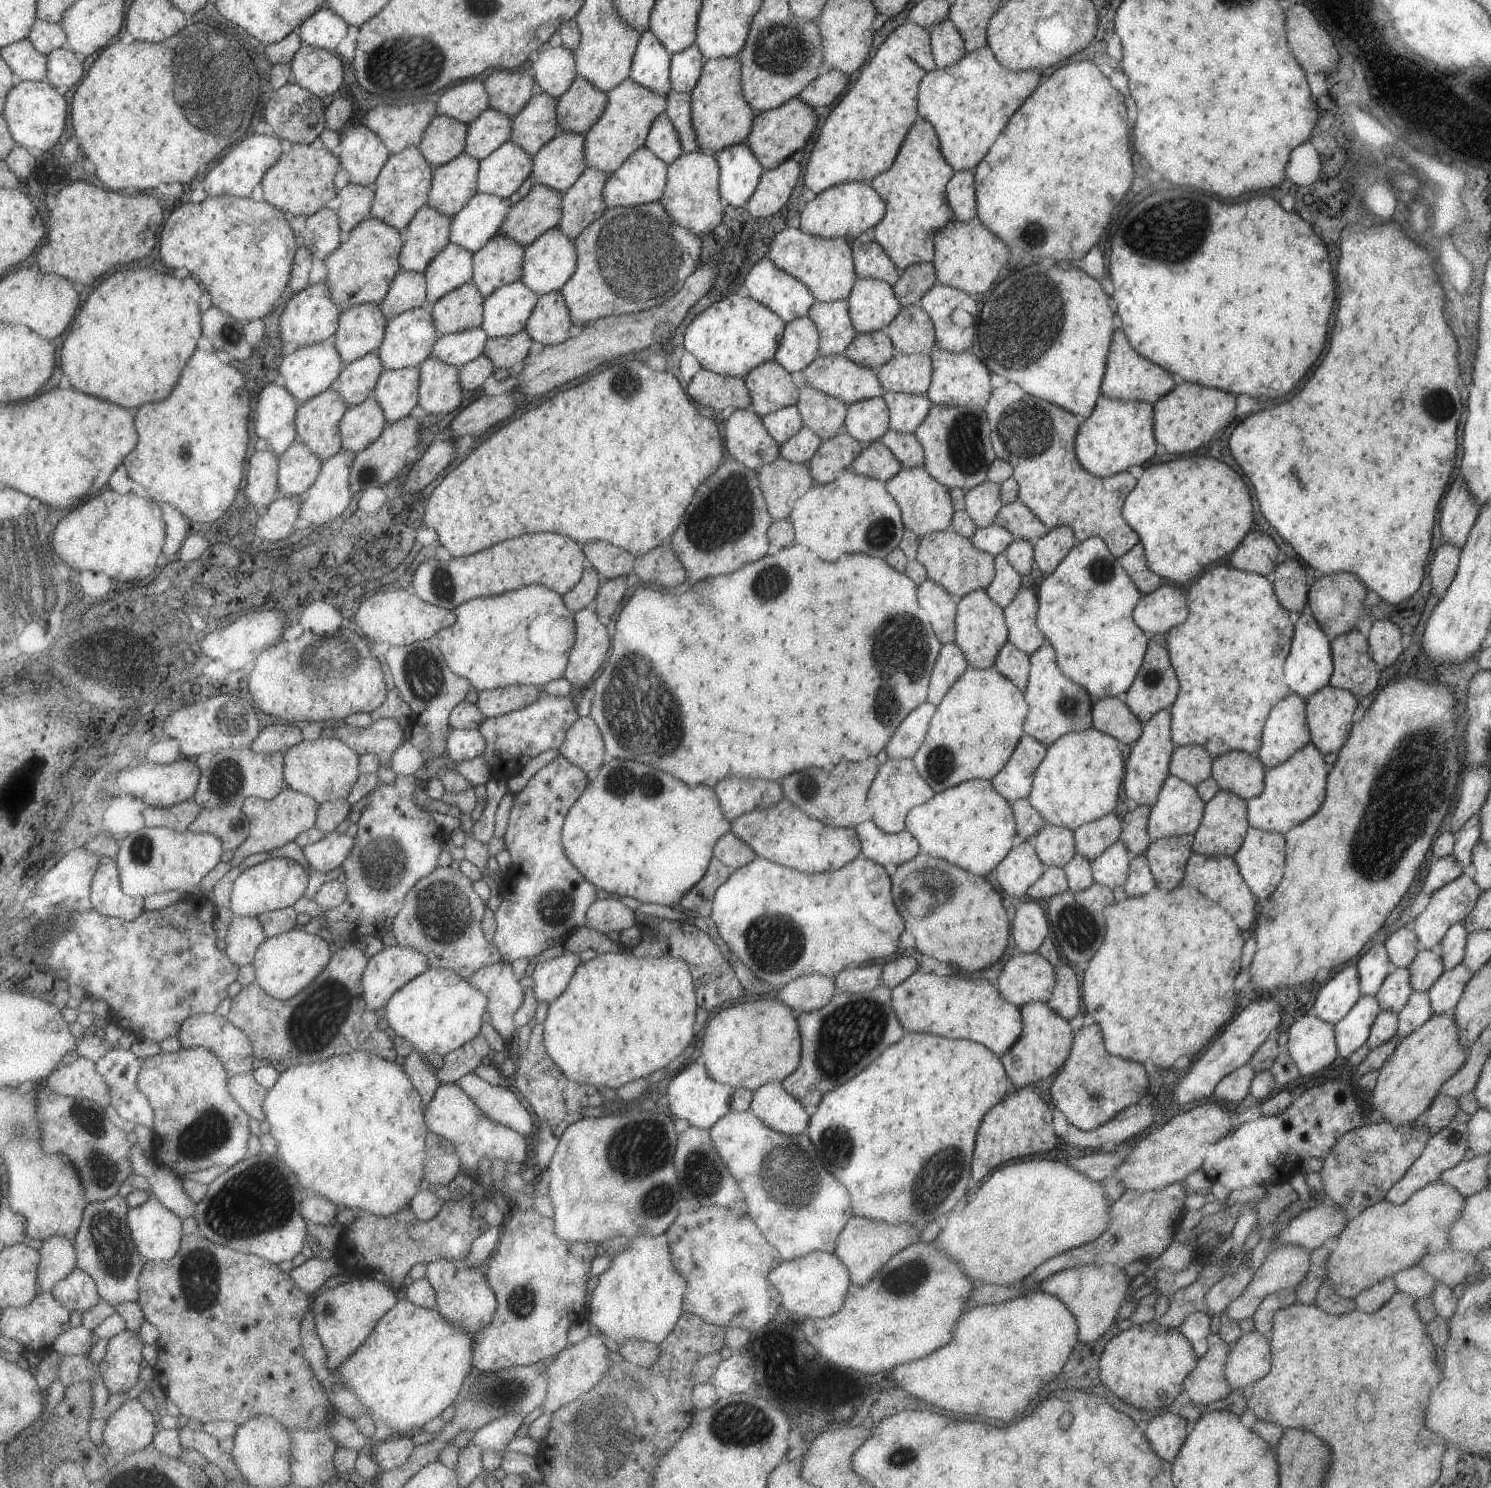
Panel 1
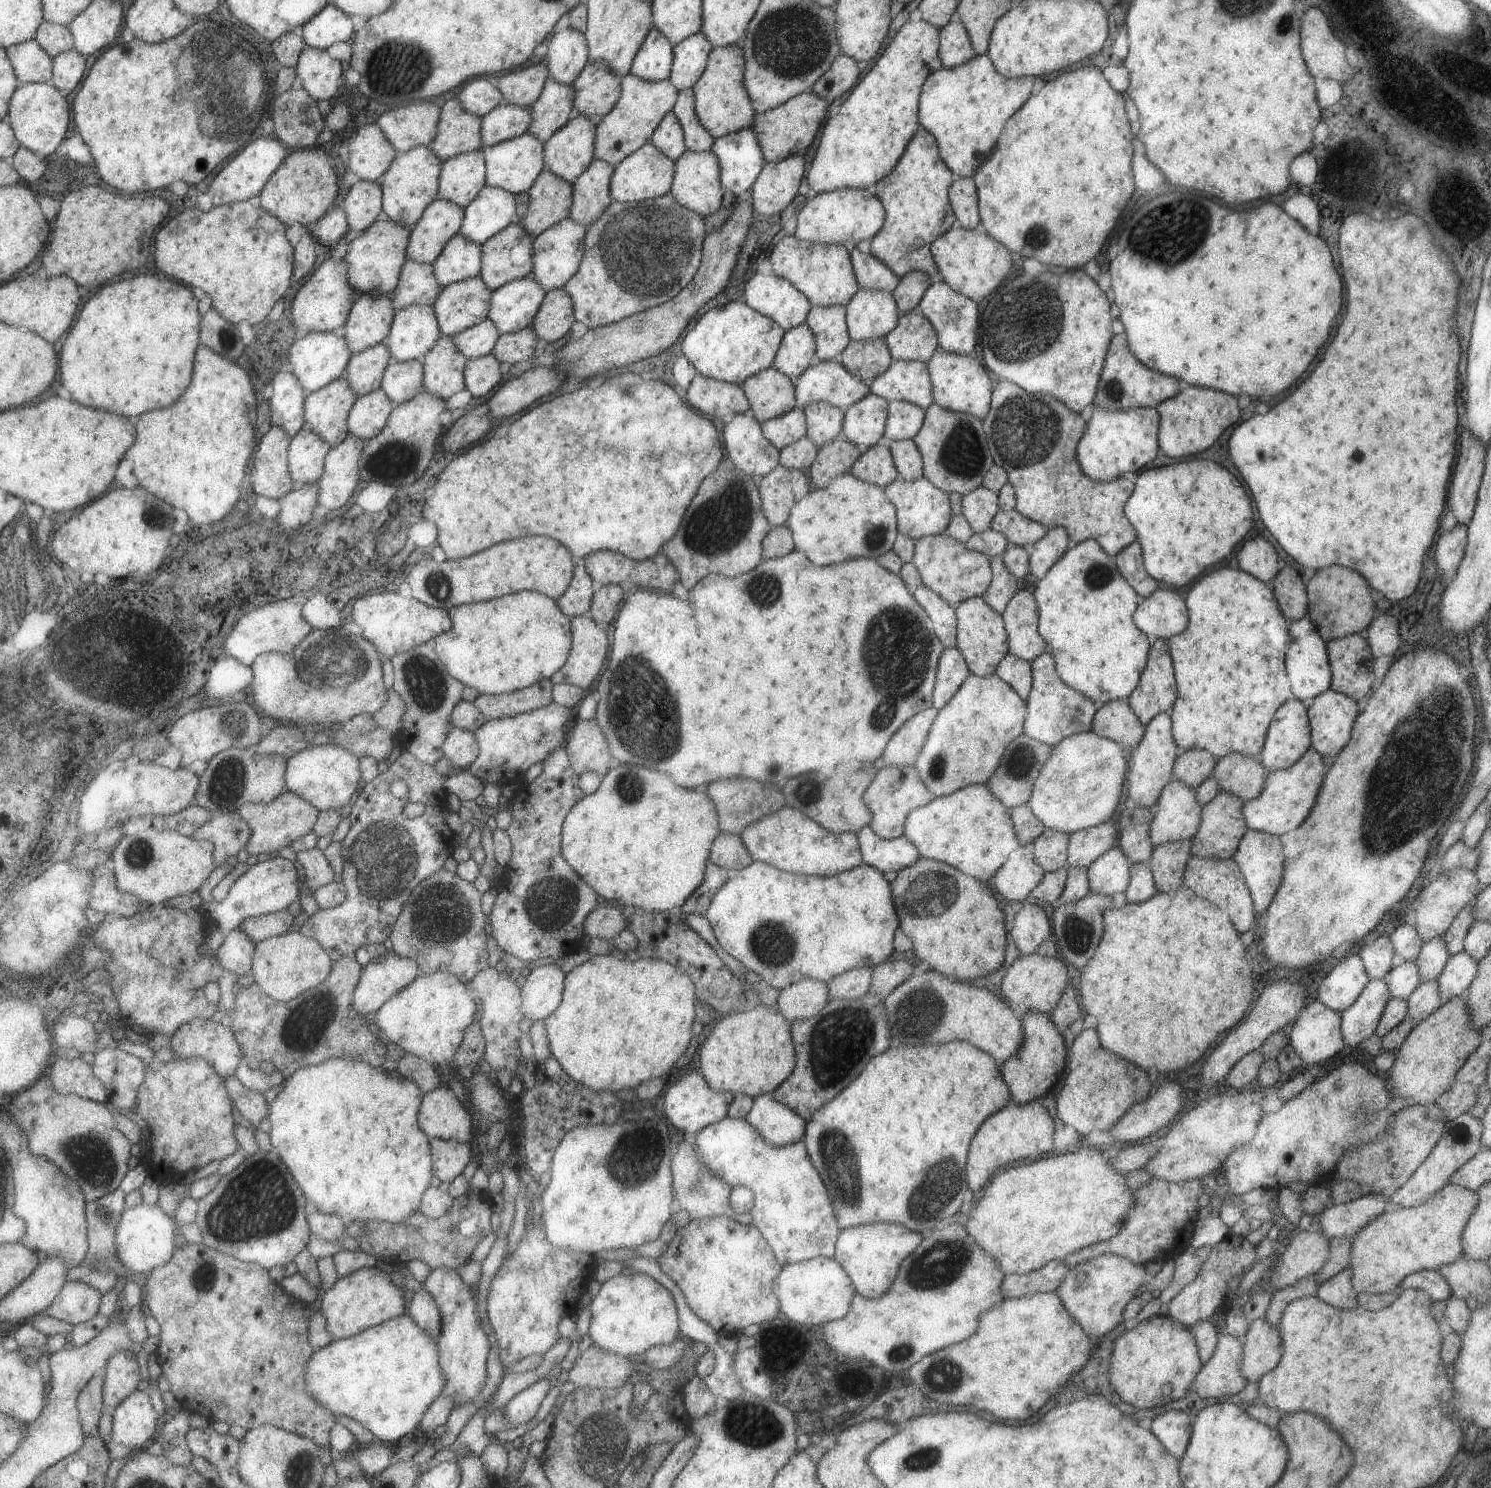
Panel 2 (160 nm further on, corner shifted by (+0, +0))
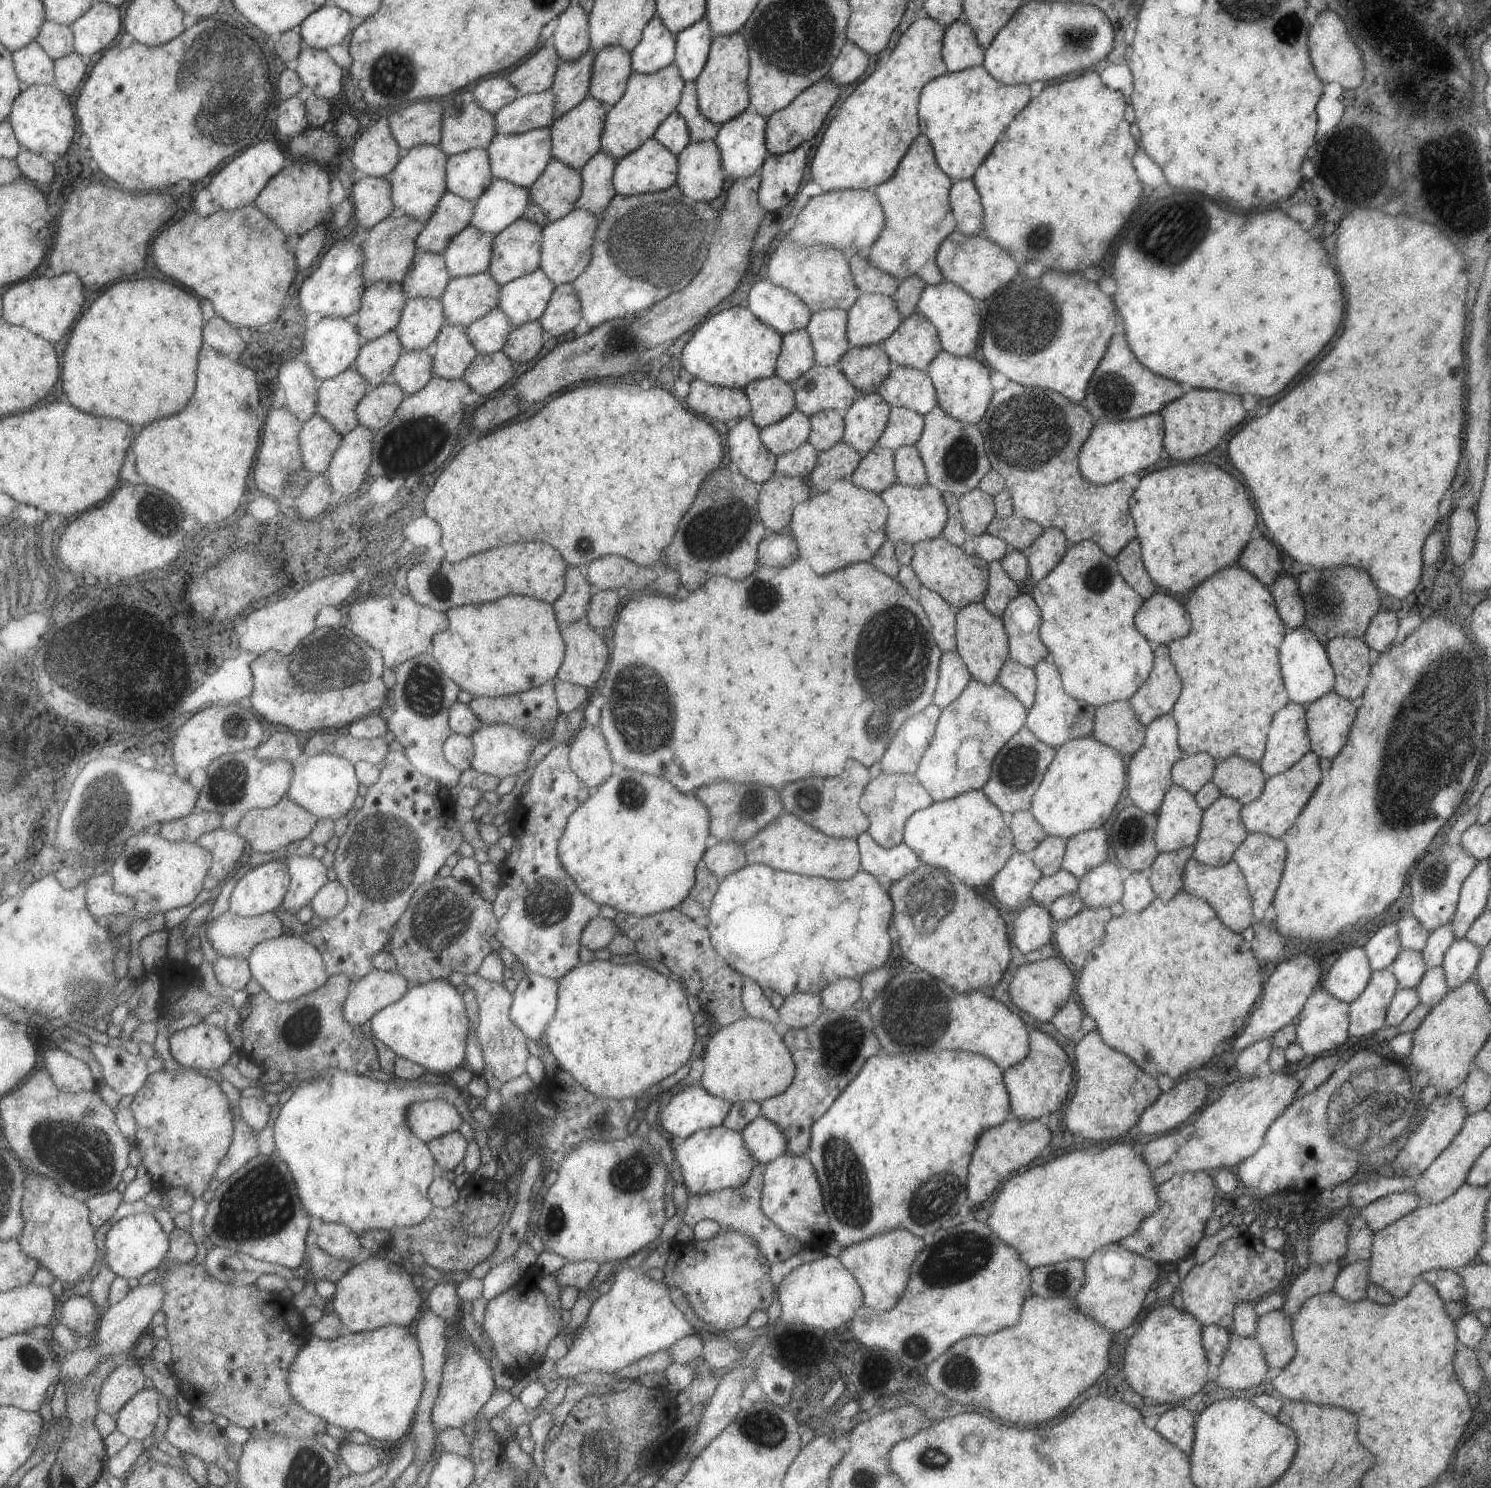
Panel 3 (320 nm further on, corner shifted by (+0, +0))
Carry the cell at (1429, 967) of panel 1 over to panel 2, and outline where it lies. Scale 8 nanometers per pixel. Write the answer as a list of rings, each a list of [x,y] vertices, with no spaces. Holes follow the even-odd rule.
[[[1441,936],[1424,941],[1416,956],[1420,982],[1436,979],[1443,970],[1450,952]]]

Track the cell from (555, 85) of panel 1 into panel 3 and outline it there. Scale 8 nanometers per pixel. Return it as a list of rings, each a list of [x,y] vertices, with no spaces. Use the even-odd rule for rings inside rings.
[[[568,4],[558,16],[550,43],[561,61],[580,57],[590,44],[588,12],[579,4]]]

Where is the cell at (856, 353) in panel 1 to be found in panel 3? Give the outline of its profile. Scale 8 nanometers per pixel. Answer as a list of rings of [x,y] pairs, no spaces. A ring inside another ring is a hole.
[[[869,345],[866,347],[849,347],[845,354],[839,358],[837,367],[845,375],[845,378],[854,385],[858,396],[865,396],[877,393],[878,386],[889,374],[893,364],[880,345]]]

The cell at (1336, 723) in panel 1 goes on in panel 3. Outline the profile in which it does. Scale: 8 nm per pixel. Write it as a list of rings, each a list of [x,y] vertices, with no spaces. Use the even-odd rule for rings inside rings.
[[[1334,690],[1303,707],[1310,750],[1318,758],[1335,758],[1345,746],[1356,708]]]

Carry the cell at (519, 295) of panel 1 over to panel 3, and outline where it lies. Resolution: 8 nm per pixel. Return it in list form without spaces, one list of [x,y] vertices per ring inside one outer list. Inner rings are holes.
[[[540,268],[500,285],[499,307],[513,327],[538,319],[545,310],[554,284]]]

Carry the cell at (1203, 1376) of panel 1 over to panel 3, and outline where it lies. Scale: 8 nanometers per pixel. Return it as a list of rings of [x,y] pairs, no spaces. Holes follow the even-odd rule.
[[[1231,1336],[1214,1383],[1237,1395],[1261,1382],[1269,1370],[1261,1345],[1253,1337]]]

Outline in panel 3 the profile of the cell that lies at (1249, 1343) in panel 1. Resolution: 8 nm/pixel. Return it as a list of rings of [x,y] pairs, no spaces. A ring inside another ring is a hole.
[[[1281,1309],[1258,1316],[1253,1338],[1261,1345],[1269,1368],[1283,1368],[1295,1354],[1292,1320]]]

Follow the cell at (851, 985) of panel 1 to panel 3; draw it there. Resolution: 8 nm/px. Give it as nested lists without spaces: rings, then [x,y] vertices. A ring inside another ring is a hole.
[[[840,978],[827,984],[817,995],[824,1009],[838,1011],[849,1008],[859,999],[859,991],[857,980]]]

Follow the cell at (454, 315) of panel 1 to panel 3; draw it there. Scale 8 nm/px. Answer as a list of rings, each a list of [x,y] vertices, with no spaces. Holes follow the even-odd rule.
[[[487,270],[453,277],[443,295],[448,324],[468,327],[499,304],[500,284]]]

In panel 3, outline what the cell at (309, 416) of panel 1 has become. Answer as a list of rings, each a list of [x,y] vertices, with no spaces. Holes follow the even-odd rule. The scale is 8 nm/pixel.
[[[355,367],[347,369],[338,377],[320,382],[318,413],[346,437],[360,424],[357,407],[371,389],[369,381]]]

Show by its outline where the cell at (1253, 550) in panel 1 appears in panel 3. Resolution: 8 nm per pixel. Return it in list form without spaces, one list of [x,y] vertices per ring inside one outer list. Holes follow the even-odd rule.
[[[1267,536],[1247,541],[1238,560],[1239,567],[1244,568],[1267,588],[1283,574],[1279,550]]]

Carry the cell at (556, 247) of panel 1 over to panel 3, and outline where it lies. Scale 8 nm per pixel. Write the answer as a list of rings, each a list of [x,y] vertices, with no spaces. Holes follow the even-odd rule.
[[[574,208],[564,217],[542,227],[539,268],[554,286],[571,283],[586,269],[592,255],[592,240],[598,222],[598,218],[595,218],[594,214],[589,211]]]

